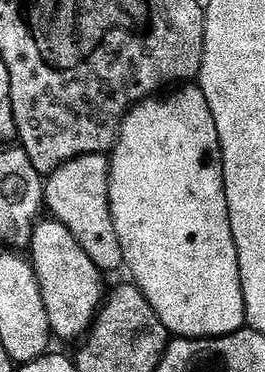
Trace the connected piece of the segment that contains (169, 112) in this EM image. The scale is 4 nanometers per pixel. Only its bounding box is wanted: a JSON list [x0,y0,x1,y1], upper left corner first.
[108,82,246,340]

